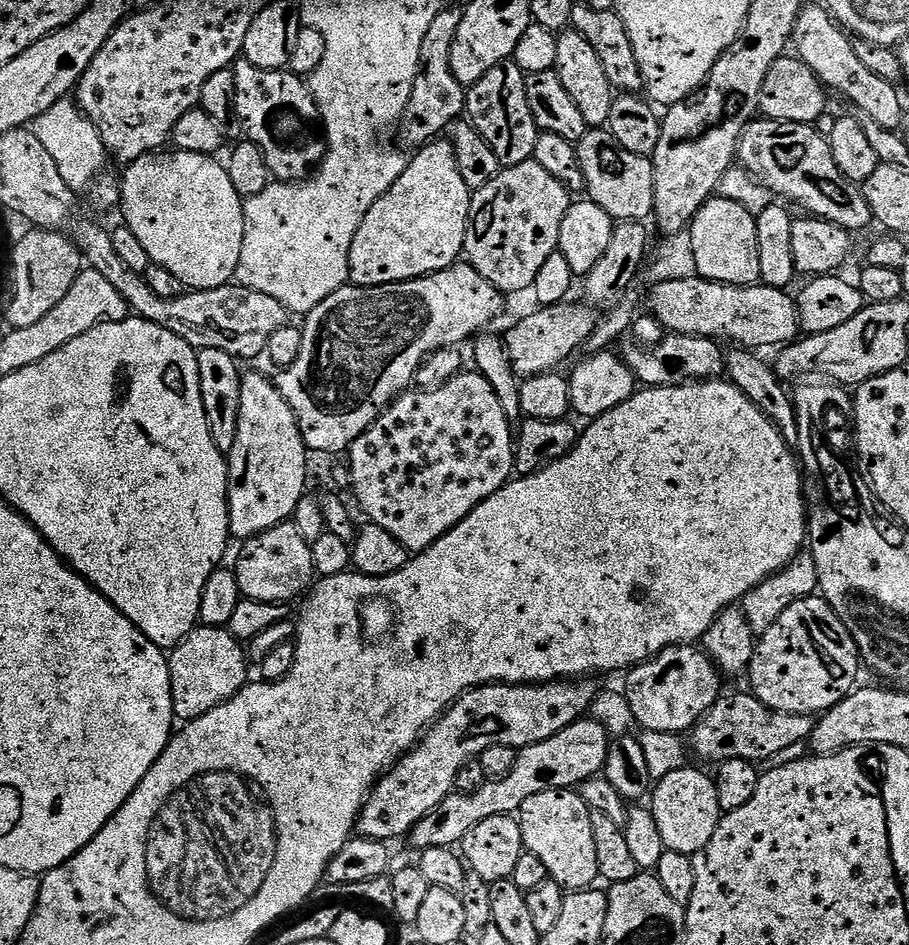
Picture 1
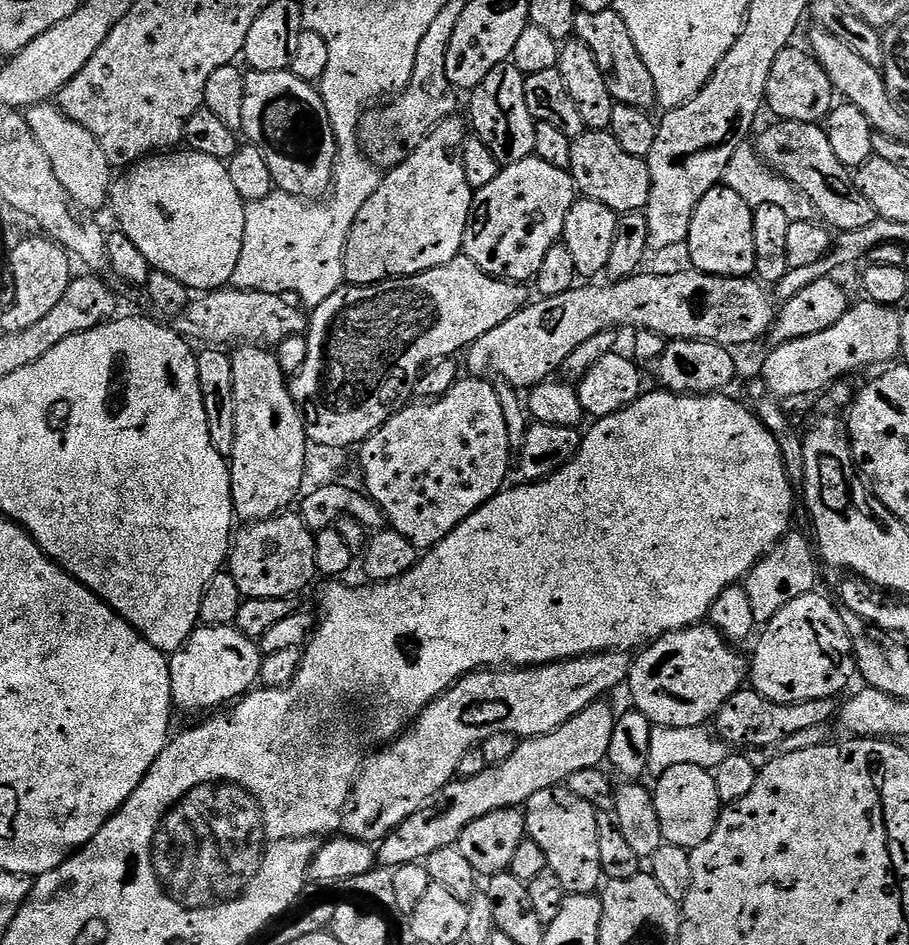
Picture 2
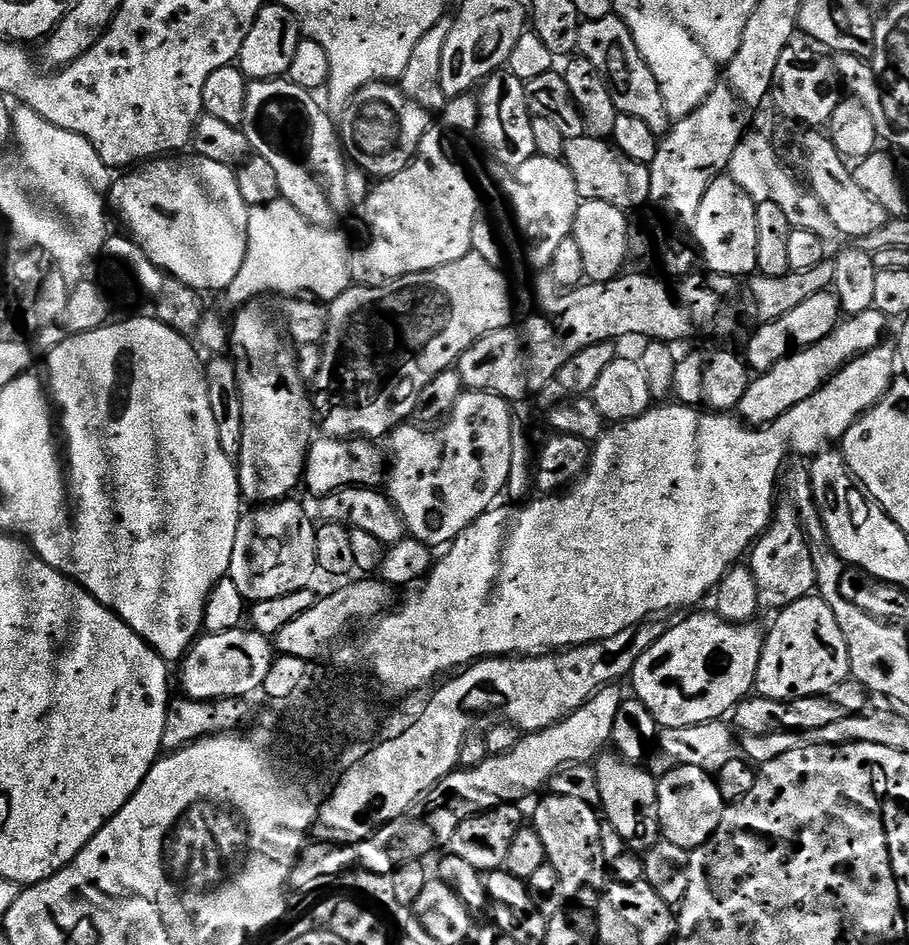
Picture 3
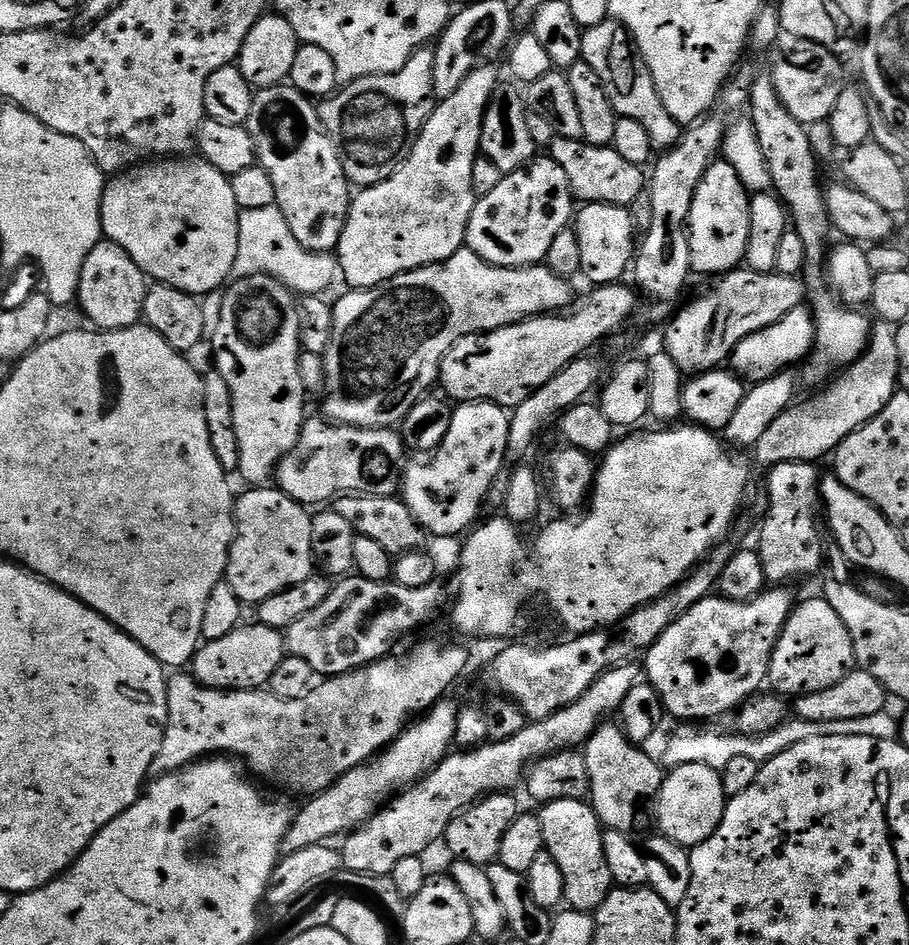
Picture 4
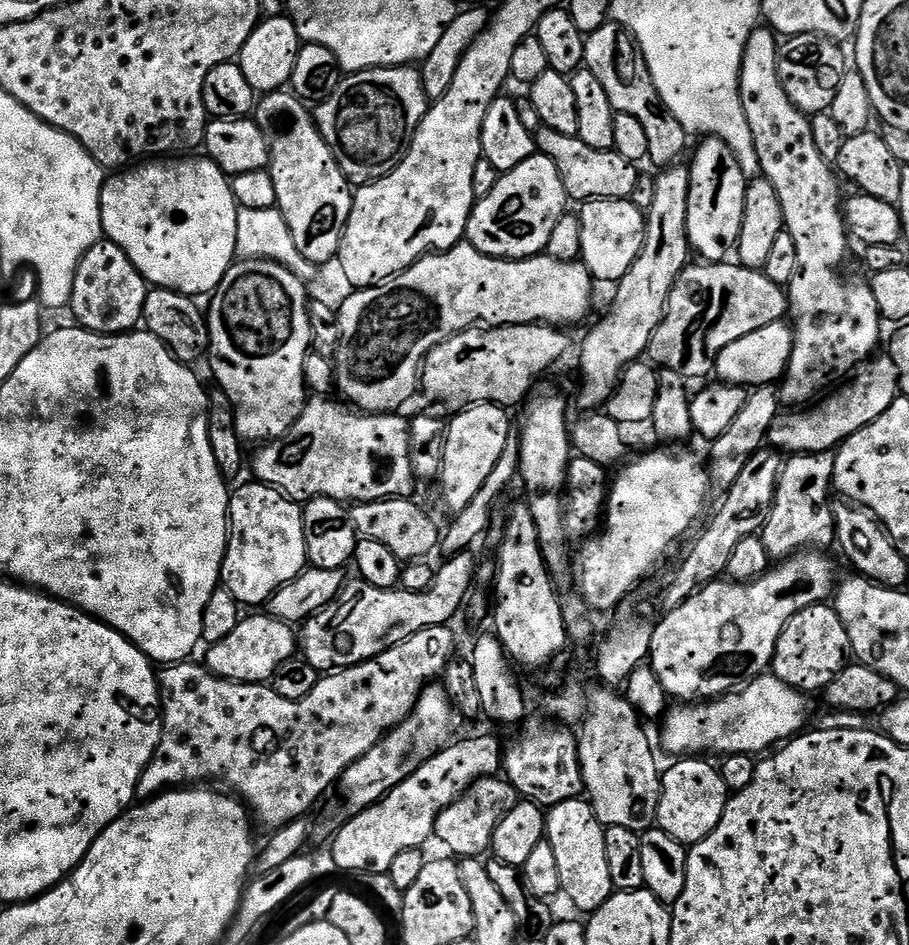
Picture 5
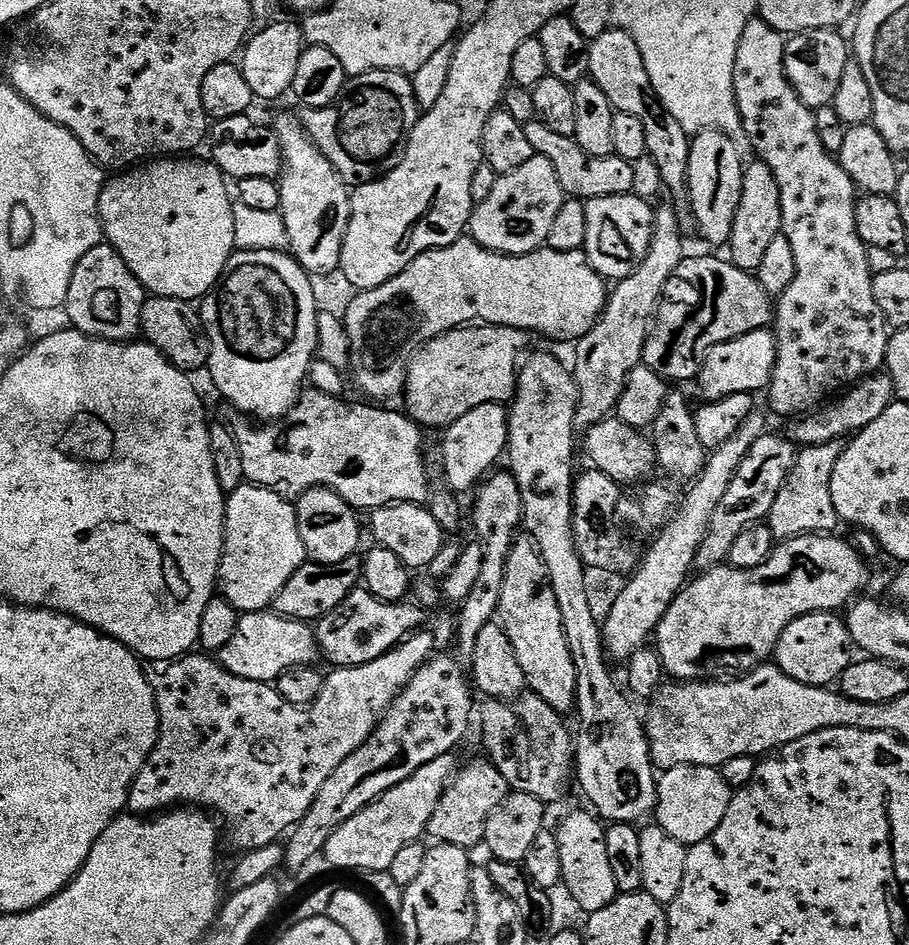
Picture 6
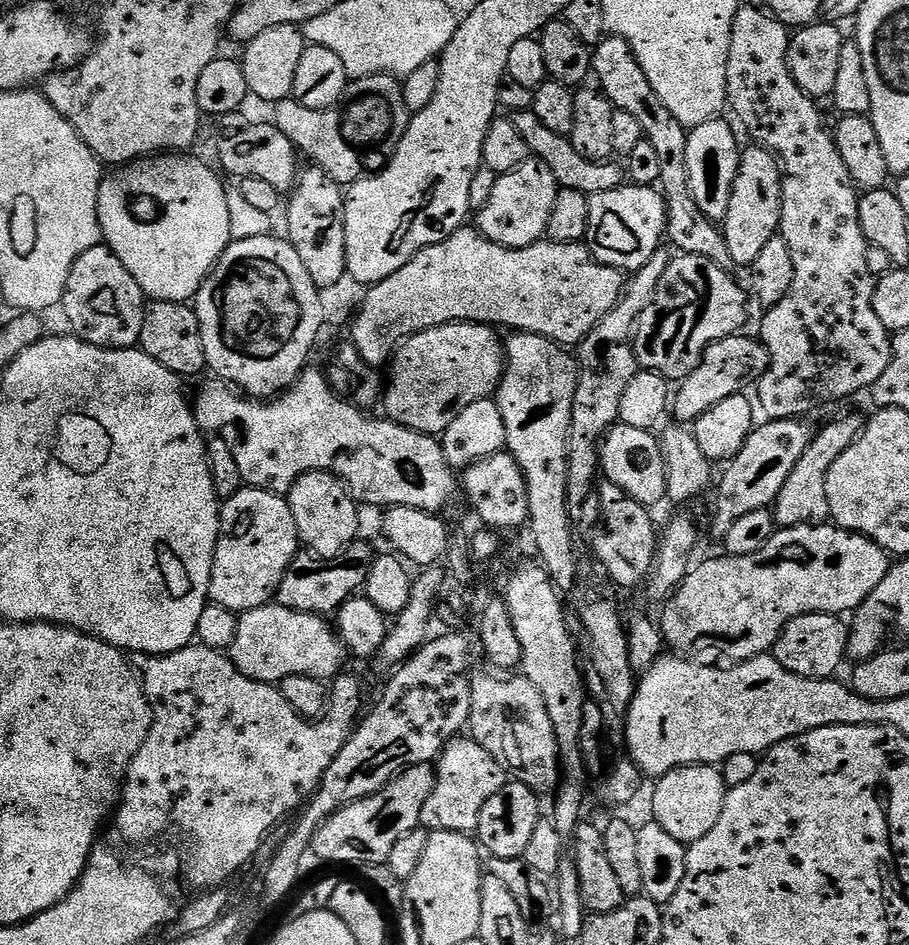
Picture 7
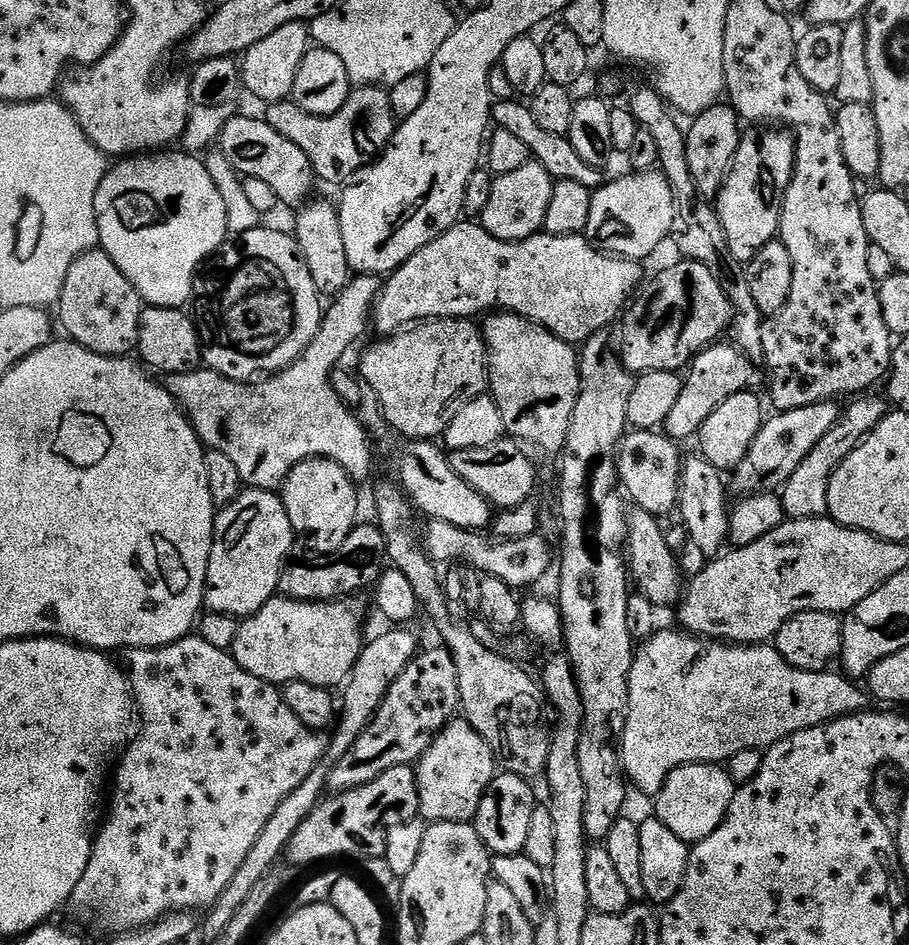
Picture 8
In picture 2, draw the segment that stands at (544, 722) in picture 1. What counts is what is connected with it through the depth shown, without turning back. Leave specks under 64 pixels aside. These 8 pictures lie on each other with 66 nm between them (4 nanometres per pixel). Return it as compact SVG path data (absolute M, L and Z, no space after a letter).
M627 651L605 652L581 656L575 660L566 660L558 664L537 666L523 670L481 670L473 672L459 680L420 715L420 719L411 725L410 731L401 735L385 752L380 752L372 761L365 763L362 775L357 779L354 789L354 803L347 809L342 825L343 831L353 840L365 840L370 845L386 839L395 828L404 822L419 808L440 795L447 784L457 779L460 763L468 751L479 749L486 738L510 736L527 738L541 736L558 730L570 718L582 714L591 704L597 703L611 688L616 688L628 679L630 656Z

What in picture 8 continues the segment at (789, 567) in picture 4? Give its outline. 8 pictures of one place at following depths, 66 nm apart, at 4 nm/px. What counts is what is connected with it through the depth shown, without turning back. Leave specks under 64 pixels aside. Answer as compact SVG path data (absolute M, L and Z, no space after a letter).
M864 394L853 399L849 403L853 404L841 411L834 426L818 440L818 444L810 450L806 458L802 458L798 470L790 474L790 478L779 493L787 519L818 520L828 516L828 491L834 470L838 470L842 461L872 433L874 426L878 426L878 422L882 422L882 418L890 411L889 401L883 395L880 395L881 397L872 395Z

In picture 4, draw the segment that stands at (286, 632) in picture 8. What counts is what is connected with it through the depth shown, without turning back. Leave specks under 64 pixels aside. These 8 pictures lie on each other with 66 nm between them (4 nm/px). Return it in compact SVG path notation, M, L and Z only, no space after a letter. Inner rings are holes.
M259 622L245 623L235 628L226 638L218 638L201 643L196 655L190 661L191 675L199 684L208 688L258 688L263 689L270 674L278 670L278 662L286 645L279 628L271 628ZM248 624L248 625L247 625ZM281 651L281 652L280 652Z

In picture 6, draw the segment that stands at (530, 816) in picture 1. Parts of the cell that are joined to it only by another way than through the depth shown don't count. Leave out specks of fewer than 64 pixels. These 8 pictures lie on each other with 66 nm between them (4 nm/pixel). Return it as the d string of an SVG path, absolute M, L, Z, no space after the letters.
M591 811L572 812L560 825L554 828L556 841L558 842L558 858L562 858L562 888L572 895L572 900L584 911L591 914L598 910L606 910L610 902L614 902L618 895L618 882L614 882L614 873L610 867L609 857L606 851L605 825L599 816Z

